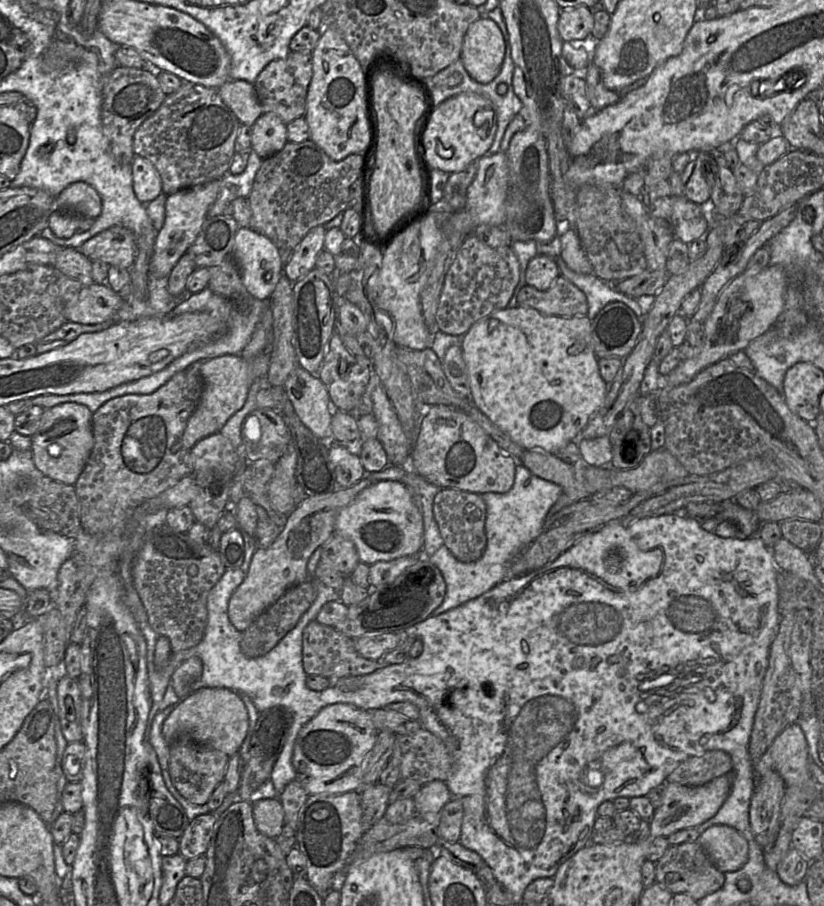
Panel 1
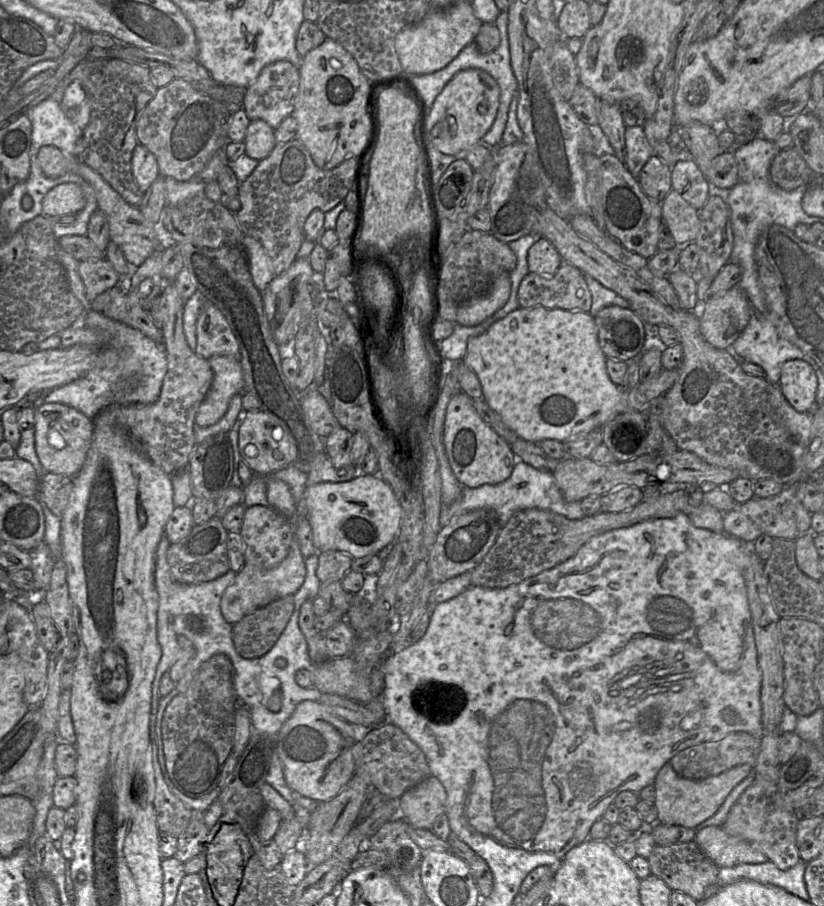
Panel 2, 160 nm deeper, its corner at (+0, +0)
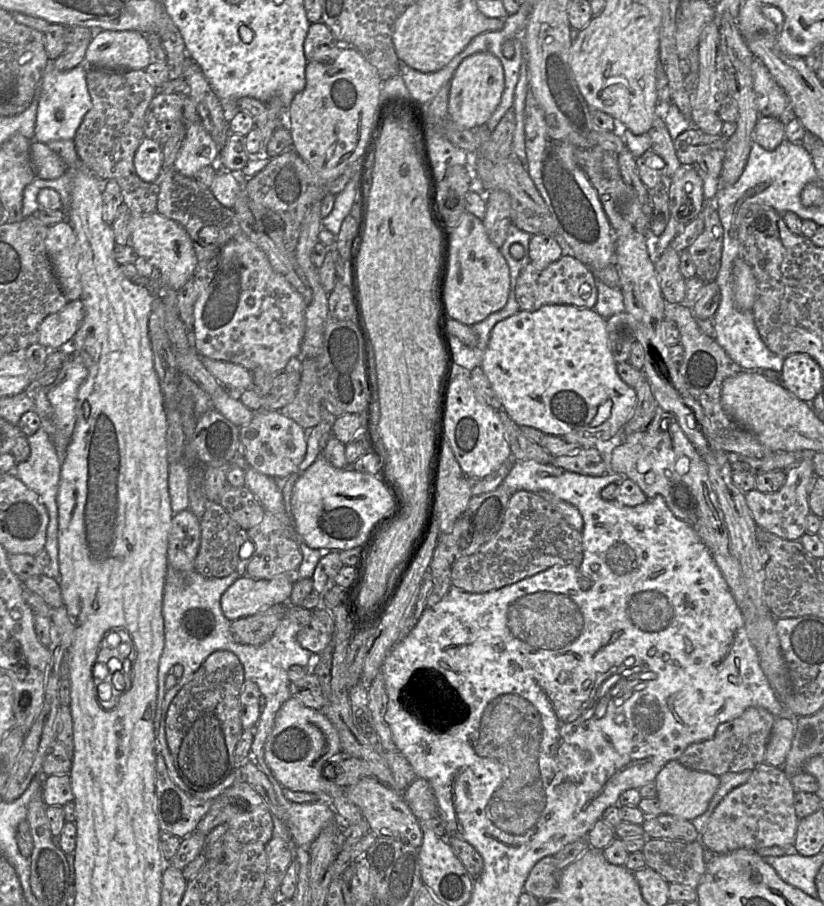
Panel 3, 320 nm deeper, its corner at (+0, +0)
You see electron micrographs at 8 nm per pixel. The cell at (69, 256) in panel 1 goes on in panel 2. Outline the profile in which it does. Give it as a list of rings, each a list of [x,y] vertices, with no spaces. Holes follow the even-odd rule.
[[[104,258],[80,261],[78,272],[85,286],[88,303],[104,291],[116,286],[121,278],[112,264]]]

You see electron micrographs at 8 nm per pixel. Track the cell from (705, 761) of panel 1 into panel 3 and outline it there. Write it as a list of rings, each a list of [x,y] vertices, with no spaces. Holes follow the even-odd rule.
[[[748,707],[739,717],[720,724],[712,739],[690,744],[678,761],[688,769],[718,777],[728,772],[752,771],[765,762],[766,747],[775,720],[776,717],[762,707]]]

